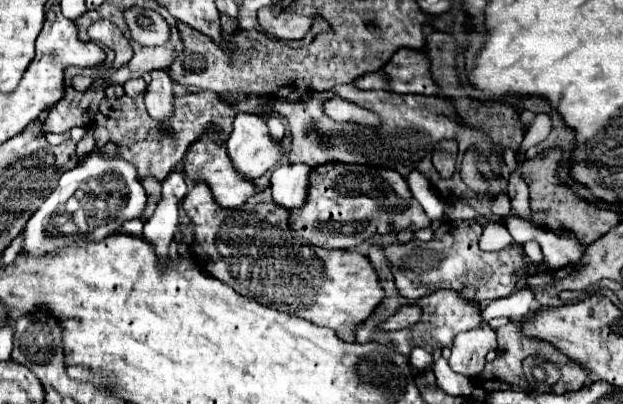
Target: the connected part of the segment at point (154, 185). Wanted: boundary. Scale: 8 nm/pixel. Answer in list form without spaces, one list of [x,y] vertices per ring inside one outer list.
[[[145,176],[145,178],[141,178],[141,184],[143,184],[145,194],[147,194],[147,206],[145,206],[145,210],[143,210],[143,216],[145,216],[145,220],[147,220],[147,218],[151,218],[151,214],[155,212],[157,202],[159,202],[161,182],[159,182],[157,178],[153,178],[153,176]]]

